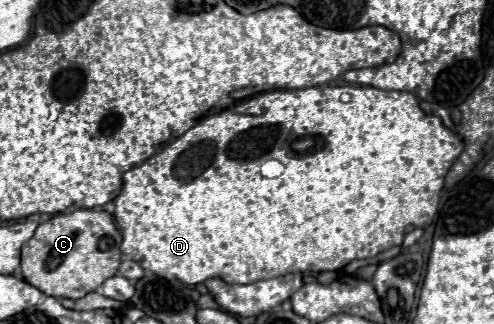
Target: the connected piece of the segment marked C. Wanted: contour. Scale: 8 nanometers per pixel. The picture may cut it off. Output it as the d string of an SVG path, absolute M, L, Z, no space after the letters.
M78 209L74 213L58 213L52 219L38 225L34 237L24 243L22 247L22 277L30 285L38 287L42 293L50 297L66 297L66 299L80 299L88 293L96 291L106 279L118 273L122 253L120 253L122 235L114 225L114 219L104 209Z

